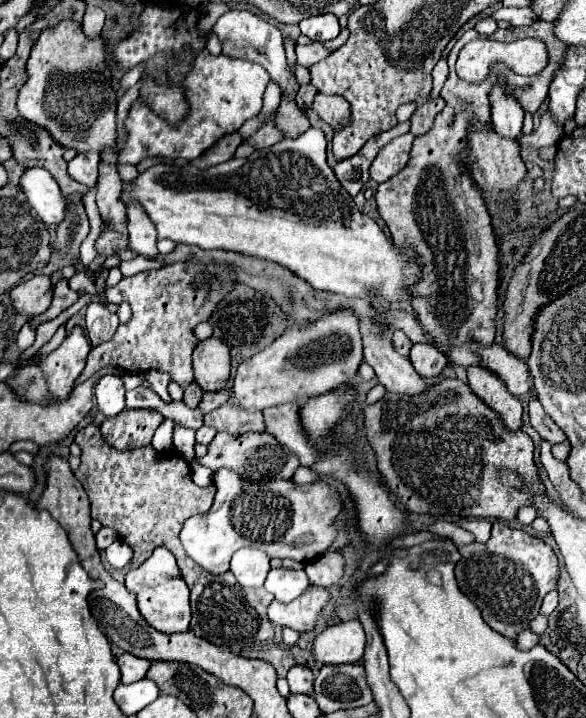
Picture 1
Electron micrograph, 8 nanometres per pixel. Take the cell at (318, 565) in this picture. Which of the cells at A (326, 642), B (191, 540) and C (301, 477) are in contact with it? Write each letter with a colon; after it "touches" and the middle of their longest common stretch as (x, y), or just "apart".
A: apart
B: touches (317, 556)
C: apart

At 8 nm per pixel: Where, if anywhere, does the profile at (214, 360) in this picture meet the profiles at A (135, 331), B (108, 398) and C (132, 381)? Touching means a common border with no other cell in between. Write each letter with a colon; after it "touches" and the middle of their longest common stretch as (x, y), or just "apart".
A: touches (191, 361)
B: apart
C: apart

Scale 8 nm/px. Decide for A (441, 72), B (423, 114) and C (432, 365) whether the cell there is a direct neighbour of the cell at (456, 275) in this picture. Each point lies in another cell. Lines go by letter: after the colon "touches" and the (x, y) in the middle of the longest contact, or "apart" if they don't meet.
A: touches (446, 78)
B: touches (435, 117)
C: touches (437, 348)

